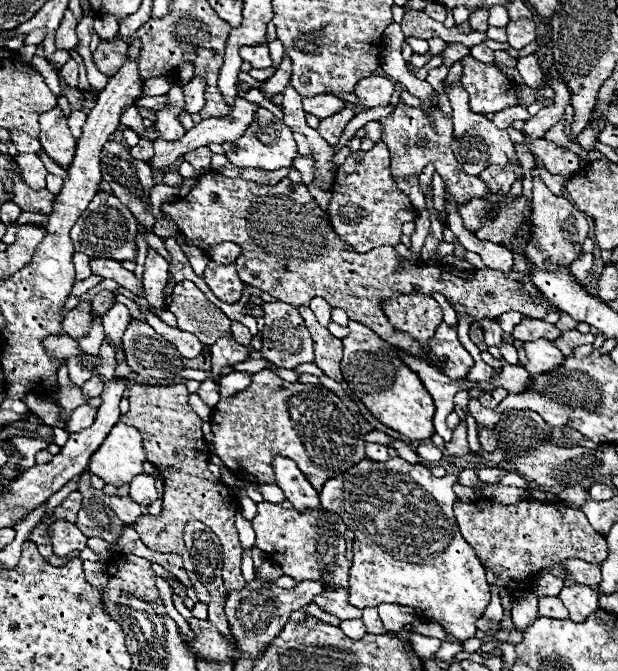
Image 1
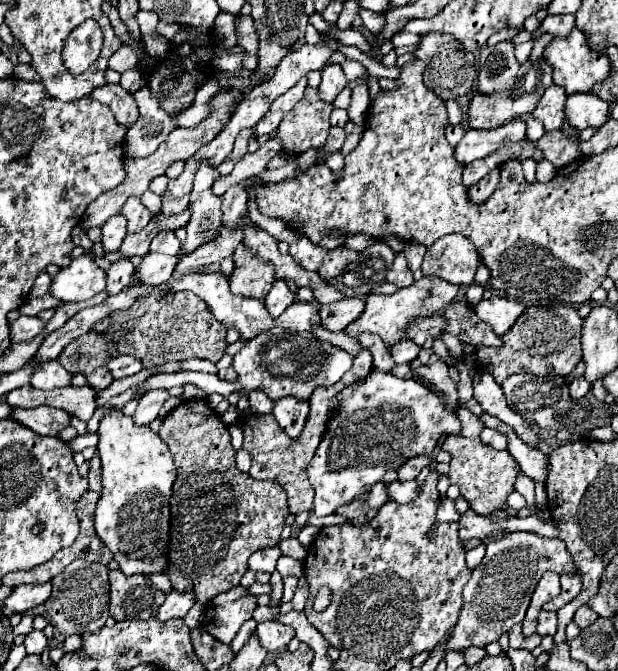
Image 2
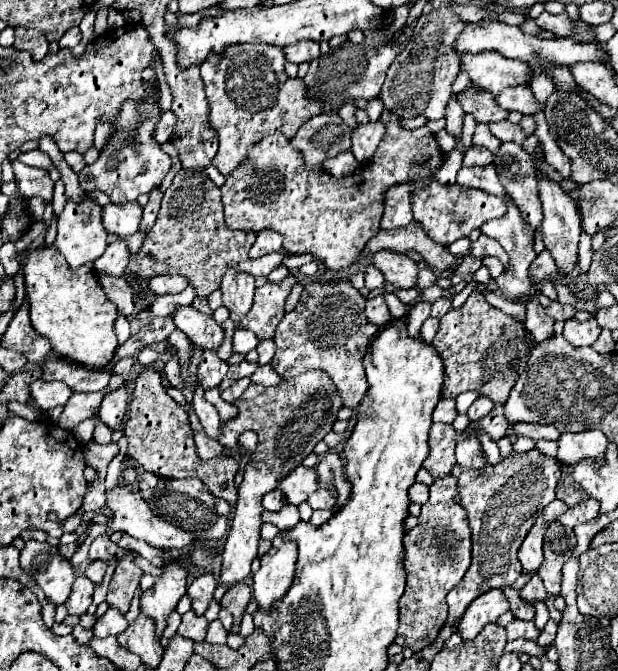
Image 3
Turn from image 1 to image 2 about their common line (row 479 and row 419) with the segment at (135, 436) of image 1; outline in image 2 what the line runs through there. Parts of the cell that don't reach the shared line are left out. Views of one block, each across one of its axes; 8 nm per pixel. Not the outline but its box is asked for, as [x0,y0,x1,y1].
[94,408,176,574]

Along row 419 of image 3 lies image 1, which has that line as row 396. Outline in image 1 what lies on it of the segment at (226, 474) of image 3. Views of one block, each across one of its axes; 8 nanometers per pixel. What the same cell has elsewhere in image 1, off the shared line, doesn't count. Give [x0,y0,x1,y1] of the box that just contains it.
[120,384,246,602]

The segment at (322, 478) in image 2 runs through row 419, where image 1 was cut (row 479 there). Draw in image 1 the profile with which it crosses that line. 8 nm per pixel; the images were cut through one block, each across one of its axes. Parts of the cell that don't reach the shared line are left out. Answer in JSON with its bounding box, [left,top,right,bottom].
[320,456,490,642]

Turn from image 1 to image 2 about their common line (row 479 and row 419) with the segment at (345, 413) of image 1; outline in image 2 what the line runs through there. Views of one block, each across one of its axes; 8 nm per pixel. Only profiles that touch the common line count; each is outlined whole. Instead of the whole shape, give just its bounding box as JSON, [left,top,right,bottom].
[238,348,372,514]

